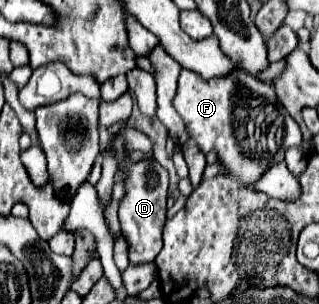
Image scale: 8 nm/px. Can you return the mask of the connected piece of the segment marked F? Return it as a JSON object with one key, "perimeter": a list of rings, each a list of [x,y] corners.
{"perimeter":[[[181,71],[173,105],[199,149],[203,153],[217,149],[219,161],[245,187],[259,179],[267,167],[283,161],[289,147],[301,145],[303,141],[299,125],[279,107],[273,85],[261,83],[245,71],[235,71],[235,75],[227,75],[227,79],[209,81],[191,75],[191,71]]]}

